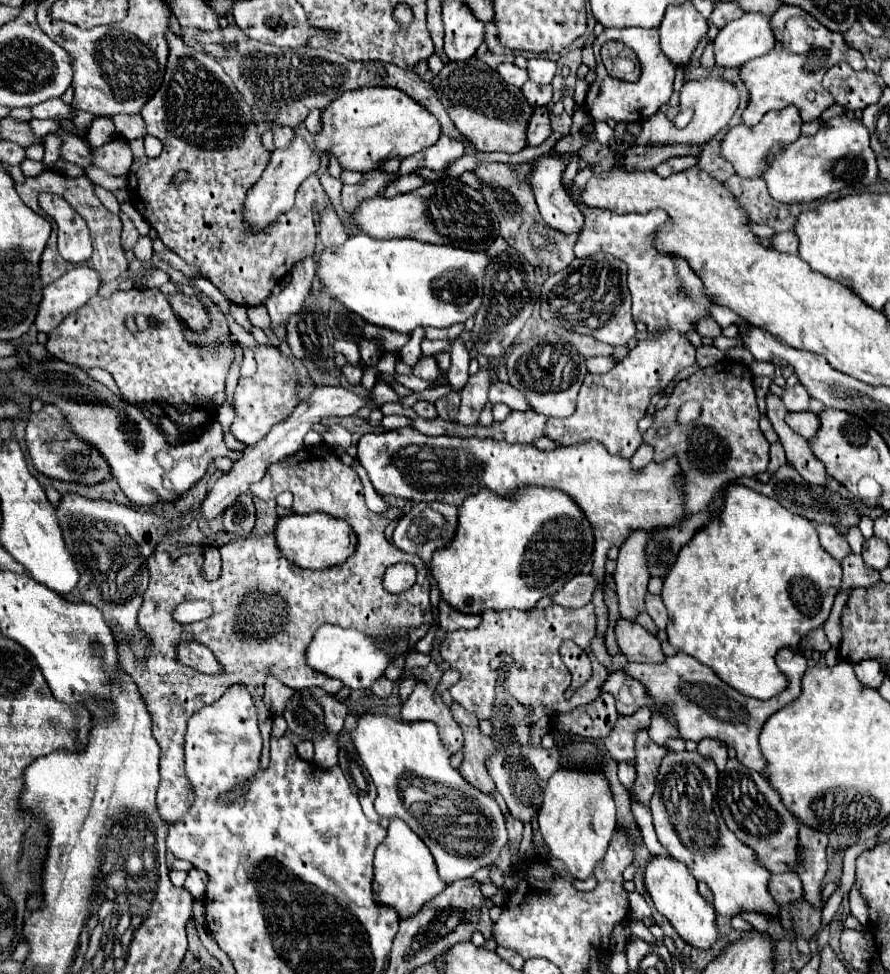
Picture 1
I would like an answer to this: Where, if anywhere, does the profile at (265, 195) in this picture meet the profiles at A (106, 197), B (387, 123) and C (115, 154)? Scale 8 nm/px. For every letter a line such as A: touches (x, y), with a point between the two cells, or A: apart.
A: apart
B: touches (315, 149)
C: apart

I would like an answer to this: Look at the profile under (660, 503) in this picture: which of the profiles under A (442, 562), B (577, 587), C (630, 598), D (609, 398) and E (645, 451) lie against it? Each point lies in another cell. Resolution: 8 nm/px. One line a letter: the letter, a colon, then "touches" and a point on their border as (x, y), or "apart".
A: touches (544, 487)
B: touches (595, 585)
C: touches (633, 531)
D: touches (598, 443)
E: touches (638, 470)

